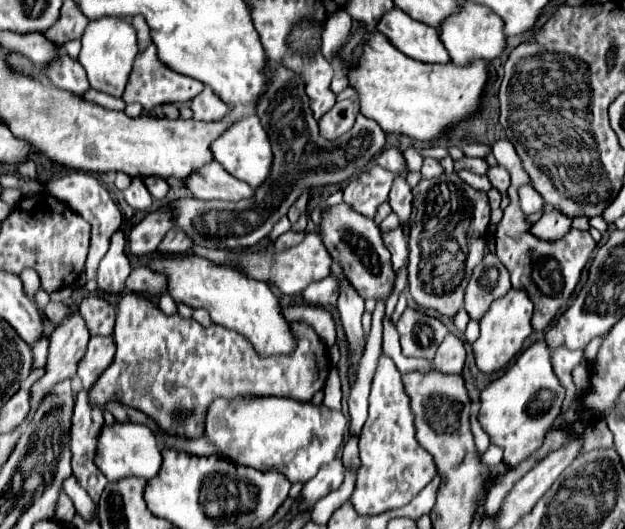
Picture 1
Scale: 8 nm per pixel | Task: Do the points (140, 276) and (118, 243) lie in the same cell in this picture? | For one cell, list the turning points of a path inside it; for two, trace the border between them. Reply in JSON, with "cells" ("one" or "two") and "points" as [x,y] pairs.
{"cells":"two","points":[[126,292],[126,280],[129,278],[132,268]]}

